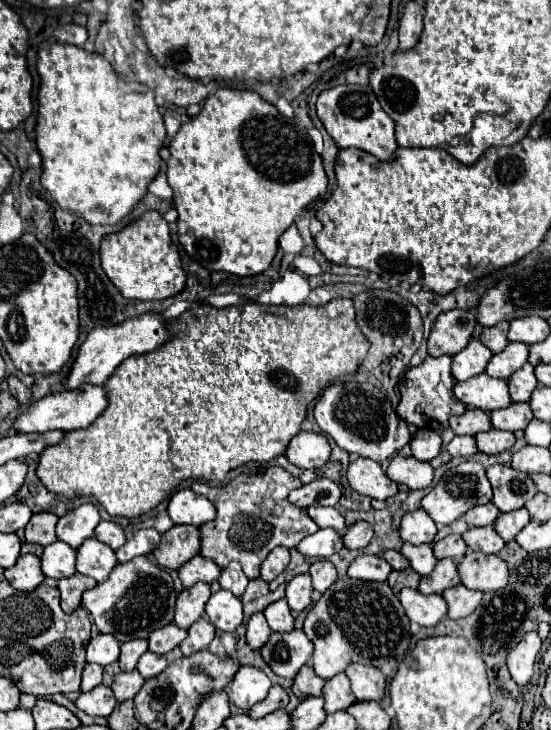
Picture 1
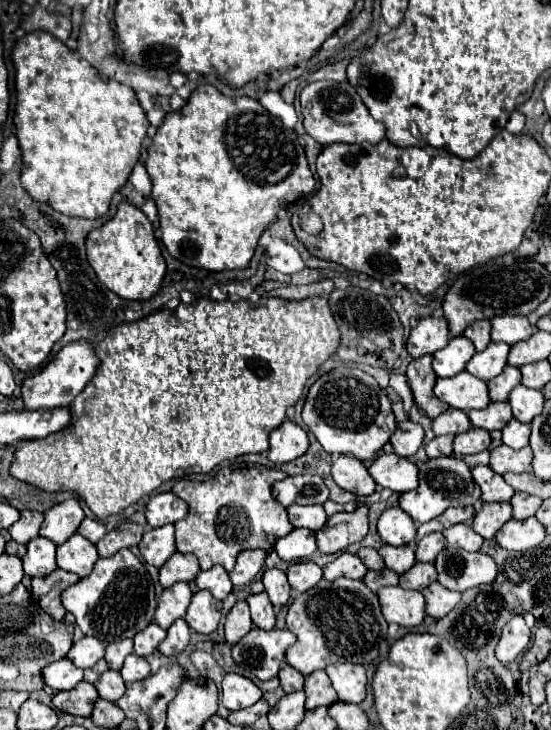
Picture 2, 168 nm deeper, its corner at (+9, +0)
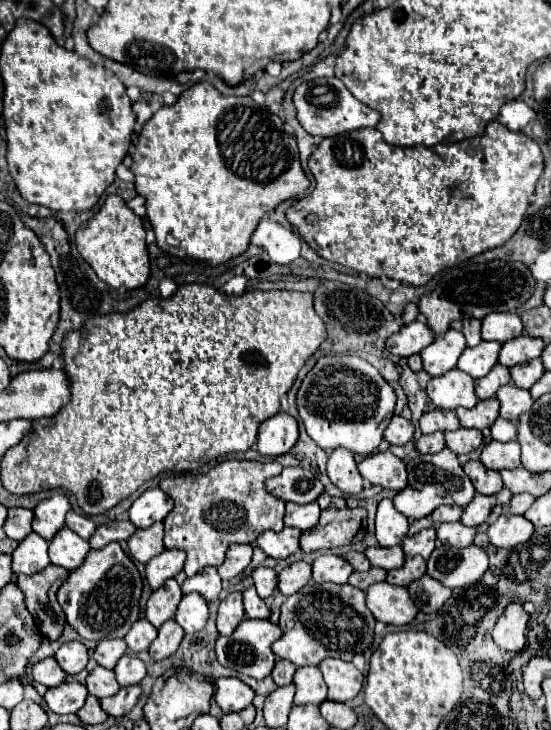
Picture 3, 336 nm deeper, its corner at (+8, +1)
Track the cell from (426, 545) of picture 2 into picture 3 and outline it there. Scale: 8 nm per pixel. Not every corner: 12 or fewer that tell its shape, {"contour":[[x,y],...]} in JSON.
{"contour":[[424,529],[406,537],[402,549],[406,557],[434,551],[436,529]]}

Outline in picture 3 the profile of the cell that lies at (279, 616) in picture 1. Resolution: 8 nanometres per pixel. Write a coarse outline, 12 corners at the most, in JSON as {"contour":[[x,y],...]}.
{"contour":[[254,587],[244,591],[248,619],[268,619],[270,609]]}

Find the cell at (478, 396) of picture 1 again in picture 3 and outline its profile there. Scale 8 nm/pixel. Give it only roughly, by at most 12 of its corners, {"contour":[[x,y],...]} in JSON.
{"contour":[[460,369],[430,379],[438,409],[478,403],[474,379]]}

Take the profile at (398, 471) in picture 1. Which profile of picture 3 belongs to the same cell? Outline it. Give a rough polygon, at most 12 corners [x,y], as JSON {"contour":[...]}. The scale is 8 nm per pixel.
{"contour":[[378,451],[358,463],[366,481],[402,491],[408,473],[402,459]]}

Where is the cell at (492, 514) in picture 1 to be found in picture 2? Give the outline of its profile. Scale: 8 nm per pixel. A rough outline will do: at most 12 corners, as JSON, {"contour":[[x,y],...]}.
{"contour":[[447,508],[443,516],[451,524],[467,522],[475,516],[475,508]]}

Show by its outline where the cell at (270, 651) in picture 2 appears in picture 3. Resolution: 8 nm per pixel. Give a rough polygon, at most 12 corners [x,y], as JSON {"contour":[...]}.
{"contour":[[246,619],[218,637],[216,655],[254,679],[272,673],[282,629]]}

